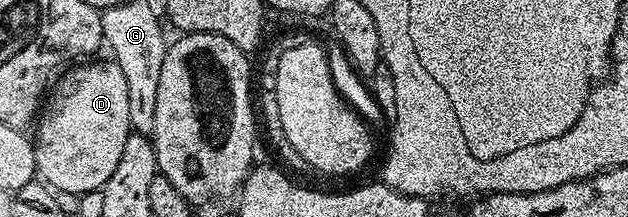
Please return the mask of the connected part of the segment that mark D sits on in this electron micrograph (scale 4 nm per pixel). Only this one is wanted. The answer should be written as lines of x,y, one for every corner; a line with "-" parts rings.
115,60
96,61
73,65
60,75
34,126
36,173
61,195
79,196
104,187
122,160
122,148
132,130
122,68

